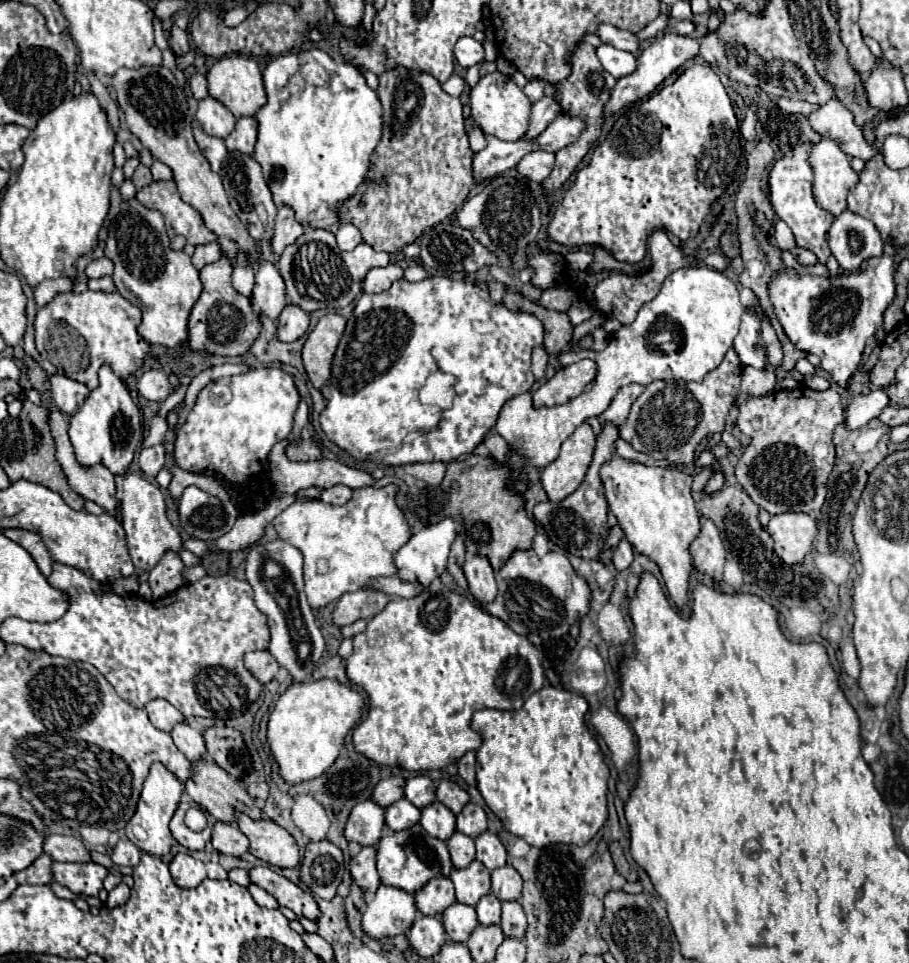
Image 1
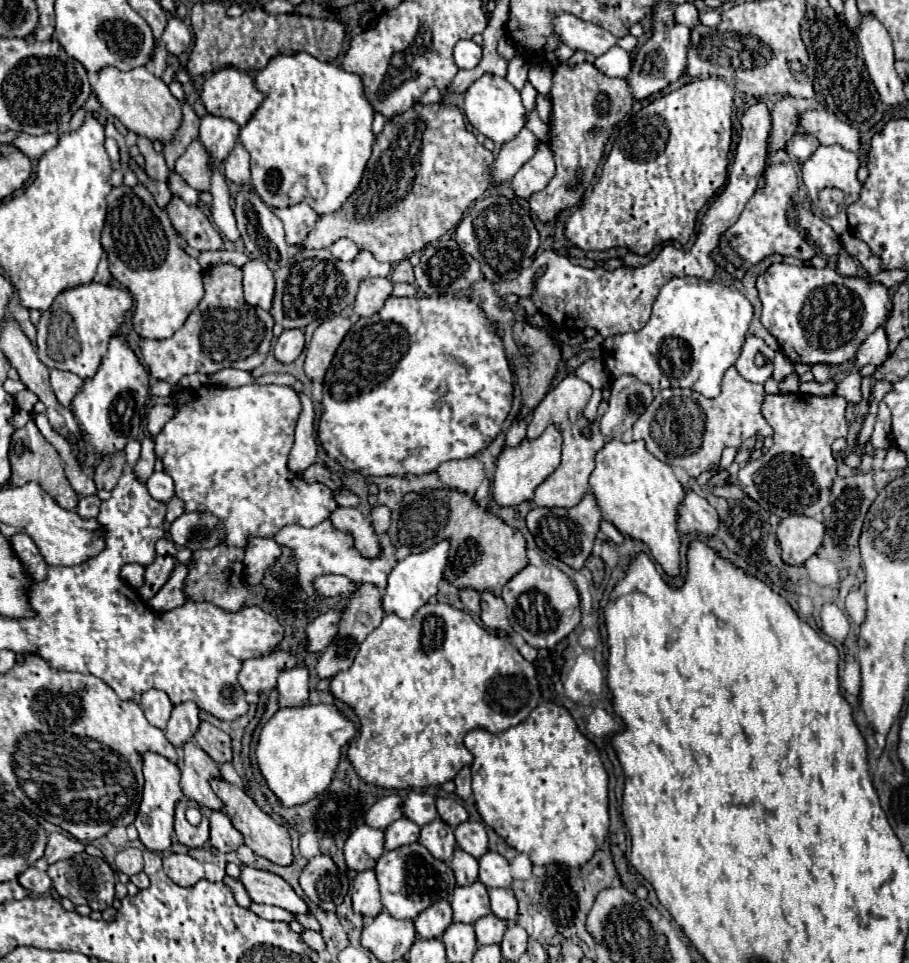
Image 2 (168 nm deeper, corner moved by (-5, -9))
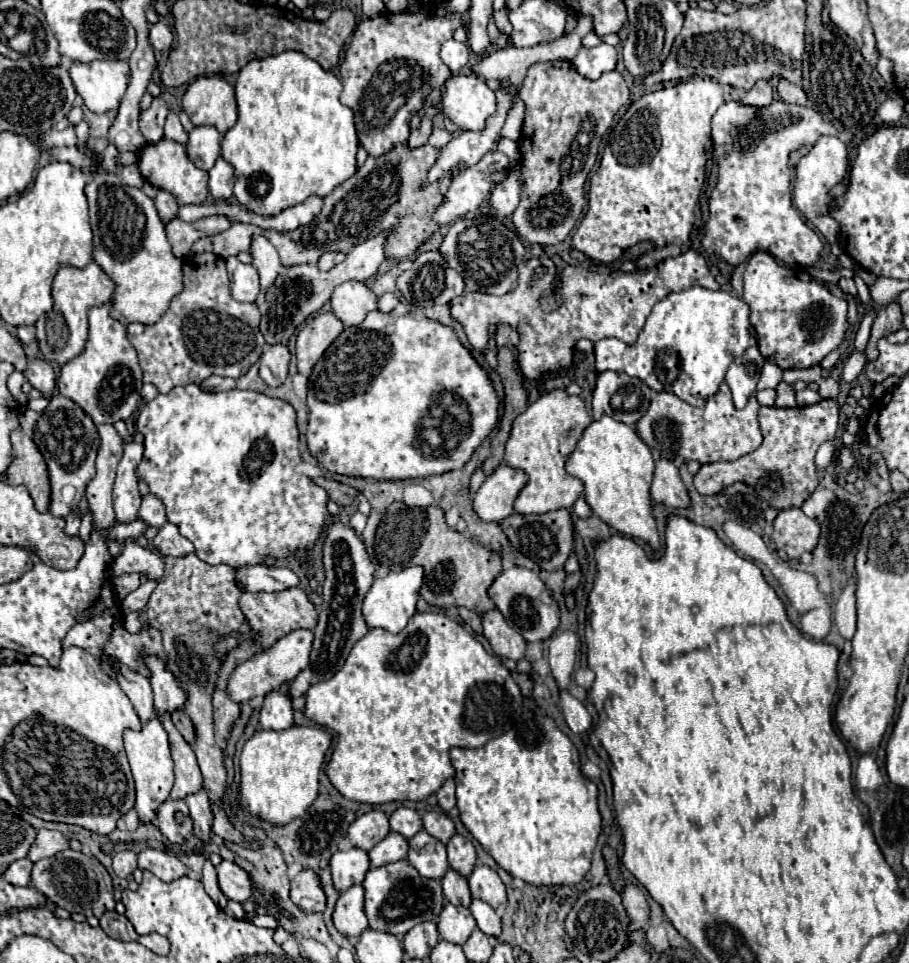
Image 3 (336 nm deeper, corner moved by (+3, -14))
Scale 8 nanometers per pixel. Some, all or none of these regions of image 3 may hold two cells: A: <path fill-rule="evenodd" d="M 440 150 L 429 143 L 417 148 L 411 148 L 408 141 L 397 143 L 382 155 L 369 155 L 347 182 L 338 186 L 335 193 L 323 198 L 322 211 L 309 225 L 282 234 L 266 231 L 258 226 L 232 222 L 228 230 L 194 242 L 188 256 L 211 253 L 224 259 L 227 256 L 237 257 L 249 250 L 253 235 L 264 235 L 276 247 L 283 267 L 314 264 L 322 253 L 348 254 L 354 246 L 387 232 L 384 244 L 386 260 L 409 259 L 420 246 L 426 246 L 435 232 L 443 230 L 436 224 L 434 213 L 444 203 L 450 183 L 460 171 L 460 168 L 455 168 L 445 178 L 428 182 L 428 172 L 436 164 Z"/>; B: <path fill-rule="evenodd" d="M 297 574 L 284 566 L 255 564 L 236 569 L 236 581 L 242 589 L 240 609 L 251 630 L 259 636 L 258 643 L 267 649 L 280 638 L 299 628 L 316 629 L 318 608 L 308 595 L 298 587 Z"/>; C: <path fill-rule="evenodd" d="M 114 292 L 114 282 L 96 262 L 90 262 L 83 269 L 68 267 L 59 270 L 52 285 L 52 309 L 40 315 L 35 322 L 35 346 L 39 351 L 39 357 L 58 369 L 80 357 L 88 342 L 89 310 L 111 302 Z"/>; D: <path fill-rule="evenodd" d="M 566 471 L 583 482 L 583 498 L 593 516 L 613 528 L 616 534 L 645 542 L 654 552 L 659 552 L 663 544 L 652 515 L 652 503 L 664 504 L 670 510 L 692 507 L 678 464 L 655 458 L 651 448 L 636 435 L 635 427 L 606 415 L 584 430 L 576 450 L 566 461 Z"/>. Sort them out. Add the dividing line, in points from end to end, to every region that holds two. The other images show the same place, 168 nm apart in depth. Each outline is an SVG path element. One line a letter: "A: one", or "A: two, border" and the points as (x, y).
A: one
B: two, border (297, 587), (288, 587), (280, 591), (243, 591)
C: one
D: two, border (656, 458), (654, 460), (655, 467), (650, 486), (650, 495), (653, 502)

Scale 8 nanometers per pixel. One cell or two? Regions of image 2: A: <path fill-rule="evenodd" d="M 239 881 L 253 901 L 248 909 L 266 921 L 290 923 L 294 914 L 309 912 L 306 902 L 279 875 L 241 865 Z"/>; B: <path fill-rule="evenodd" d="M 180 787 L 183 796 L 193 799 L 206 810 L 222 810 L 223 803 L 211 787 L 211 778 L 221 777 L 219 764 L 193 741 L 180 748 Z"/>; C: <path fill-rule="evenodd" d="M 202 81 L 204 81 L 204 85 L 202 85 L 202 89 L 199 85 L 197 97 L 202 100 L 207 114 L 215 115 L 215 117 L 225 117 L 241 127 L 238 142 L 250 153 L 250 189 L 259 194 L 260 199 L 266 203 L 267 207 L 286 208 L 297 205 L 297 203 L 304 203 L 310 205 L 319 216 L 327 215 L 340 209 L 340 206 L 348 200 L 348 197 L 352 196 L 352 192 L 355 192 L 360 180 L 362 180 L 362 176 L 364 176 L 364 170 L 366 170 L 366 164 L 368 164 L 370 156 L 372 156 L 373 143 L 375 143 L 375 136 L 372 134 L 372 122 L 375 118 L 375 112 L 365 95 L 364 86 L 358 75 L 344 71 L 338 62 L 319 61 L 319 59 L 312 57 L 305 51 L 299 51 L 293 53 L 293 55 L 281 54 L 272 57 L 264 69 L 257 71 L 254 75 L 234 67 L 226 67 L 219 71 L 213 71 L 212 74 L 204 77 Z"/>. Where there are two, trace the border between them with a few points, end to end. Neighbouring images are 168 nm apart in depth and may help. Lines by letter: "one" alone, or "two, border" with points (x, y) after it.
A: two, border (253, 902), (274, 904), (285, 908), (293, 914)
B: one
C: two, border (253, 75), (253, 85), (263, 98), (242, 127)

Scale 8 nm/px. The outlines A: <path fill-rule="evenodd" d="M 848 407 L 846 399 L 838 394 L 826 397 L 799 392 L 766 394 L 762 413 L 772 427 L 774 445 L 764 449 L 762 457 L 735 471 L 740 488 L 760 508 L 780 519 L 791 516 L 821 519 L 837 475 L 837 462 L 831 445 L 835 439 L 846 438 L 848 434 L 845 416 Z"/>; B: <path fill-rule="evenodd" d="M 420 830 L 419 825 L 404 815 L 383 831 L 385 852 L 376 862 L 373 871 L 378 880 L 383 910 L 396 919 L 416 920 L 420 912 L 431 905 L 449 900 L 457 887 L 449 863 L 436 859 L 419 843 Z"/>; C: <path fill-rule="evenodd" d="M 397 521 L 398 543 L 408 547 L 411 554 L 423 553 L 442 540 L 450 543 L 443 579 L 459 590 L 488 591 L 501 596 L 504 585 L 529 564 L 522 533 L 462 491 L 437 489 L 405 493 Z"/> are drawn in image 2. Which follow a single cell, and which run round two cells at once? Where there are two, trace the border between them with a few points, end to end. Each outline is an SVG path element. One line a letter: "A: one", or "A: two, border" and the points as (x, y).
A: one
B: two, border (418, 842), (411, 842), (385, 850)
C: one

